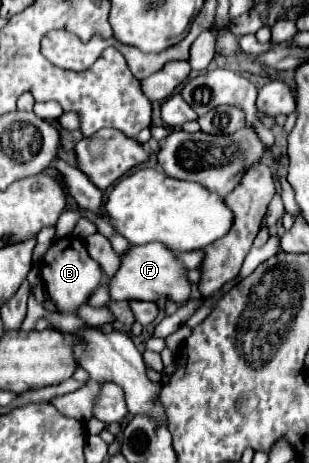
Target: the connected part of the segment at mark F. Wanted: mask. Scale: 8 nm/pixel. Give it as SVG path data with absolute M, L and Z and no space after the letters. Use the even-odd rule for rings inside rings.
M159 243L131 245L123 255L119 255L119 269L107 283L111 301L157 301L161 295L165 295L175 303L185 303L189 299L191 285L185 277L185 267L175 259L175 255L177 253L171 253Z

